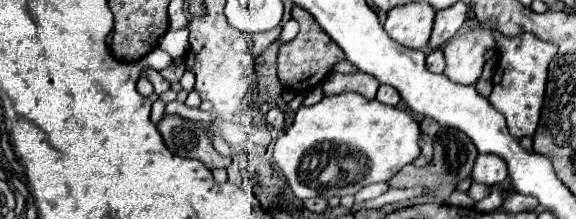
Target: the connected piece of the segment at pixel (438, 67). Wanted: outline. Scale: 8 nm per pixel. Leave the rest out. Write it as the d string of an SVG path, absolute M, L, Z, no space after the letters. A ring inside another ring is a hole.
M434 49L428 53L428 59L426 59L426 65L432 73L442 73L444 71L444 55L442 55L442 49Z

